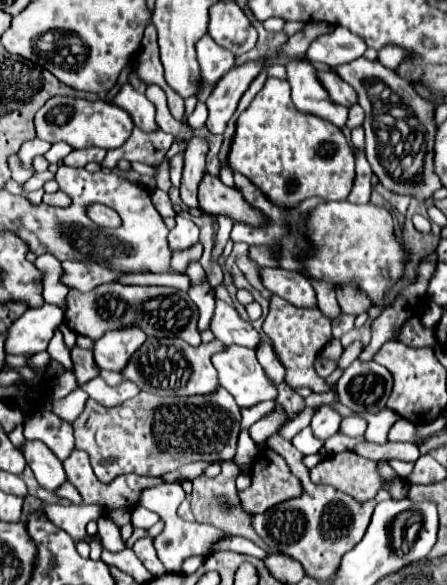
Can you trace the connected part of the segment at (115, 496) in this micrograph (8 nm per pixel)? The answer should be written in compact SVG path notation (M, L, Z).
M73 450L73 454L63 462L63 468L67 480L83 496L83 504L101 504L103 508L133 508L143 488L161 482L151 476L121 474L115 482L105 484L93 474L89 456L83 450Z

